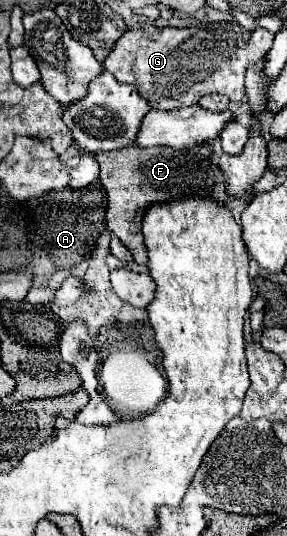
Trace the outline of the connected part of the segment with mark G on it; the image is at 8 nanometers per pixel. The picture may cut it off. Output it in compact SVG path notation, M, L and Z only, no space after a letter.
M137 23L127 29L103 61L103 67L121 83L137 87L139 95L155 109L171 111L195 105L203 95L221 93L231 101L245 97L245 71L263 59L271 49L271 33L263 27L255 29L245 41L239 23L207 23L199 27L153 27Z

